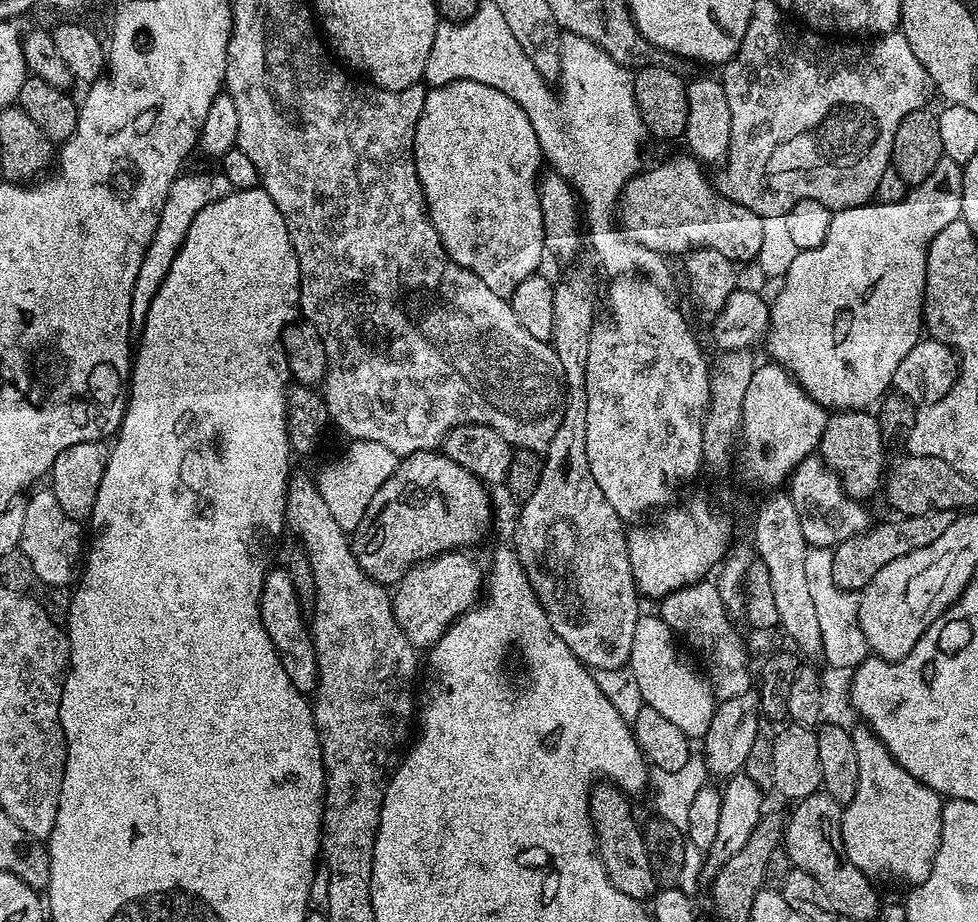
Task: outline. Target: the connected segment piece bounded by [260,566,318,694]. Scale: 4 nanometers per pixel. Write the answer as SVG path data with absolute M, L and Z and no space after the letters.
M281 566L269 567L268 573L264 576L260 595L260 613L262 626L266 626L266 634L270 642L274 642L282 662L282 670L286 670L290 682L294 682L294 686L298 686L298 690L302 693L315 693L318 682L318 662L312 645L312 633L302 610L299 609L298 596L294 592L293 583L290 582L290 575Z

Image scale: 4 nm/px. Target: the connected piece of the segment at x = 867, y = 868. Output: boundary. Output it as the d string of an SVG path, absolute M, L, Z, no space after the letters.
M867 726L851 729L854 754L858 758L858 790L840 814L840 837L846 858L862 870L873 882L885 880L888 884L922 884L930 875L931 866L942 838L942 814L945 801L930 786L918 782L886 750L884 743Z

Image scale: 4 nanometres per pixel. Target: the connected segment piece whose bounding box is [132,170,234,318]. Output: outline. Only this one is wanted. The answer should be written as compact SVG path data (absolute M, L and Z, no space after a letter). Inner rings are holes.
M219 170L213 172L192 172L177 176L176 181L170 186L166 194L166 202L162 206L162 214L158 218L158 230L154 230L154 238L142 258L142 266L138 270L138 278L134 282L134 294L132 295L132 315L136 318L143 318L148 313L148 303L154 298L158 286L166 278L170 266L174 262L177 250L182 246L186 234L190 230L190 222L210 202L218 202L233 192L230 178Z

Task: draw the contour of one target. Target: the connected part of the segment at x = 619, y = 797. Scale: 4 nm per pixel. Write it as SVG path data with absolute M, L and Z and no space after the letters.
M597 782L588 796L588 819L596 837L596 850L610 882L622 894L641 902L651 901L658 891L654 874L650 870L650 858L646 854L641 821L632 817L629 797L614 784Z

